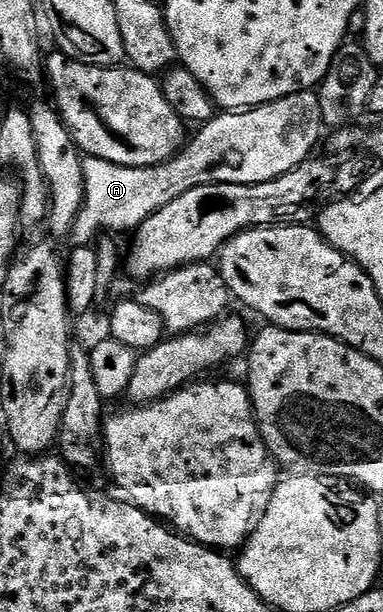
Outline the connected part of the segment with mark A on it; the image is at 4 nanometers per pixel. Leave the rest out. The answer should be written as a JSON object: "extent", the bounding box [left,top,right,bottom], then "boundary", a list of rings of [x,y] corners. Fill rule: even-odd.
{"extent":[68,90,323,248],"boundary":[[[312,90],[287,95],[260,107],[218,113],[214,119],[207,121],[196,131],[198,133],[195,138],[192,141],[190,139],[181,151],[165,163],[154,164],[152,167],[123,167],[105,159],[98,159],[96,156],[84,157],[82,172],[85,199],[70,228],[68,245],[71,248],[90,247],[101,231],[132,233],[162,206],[167,206],[169,202],[173,202],[198,185],[257,185],[272,181],[273,178],[280,177],[281,174],[303,164],[314,153],[312,150],[318,144],[323,131],[319,95]]]}

